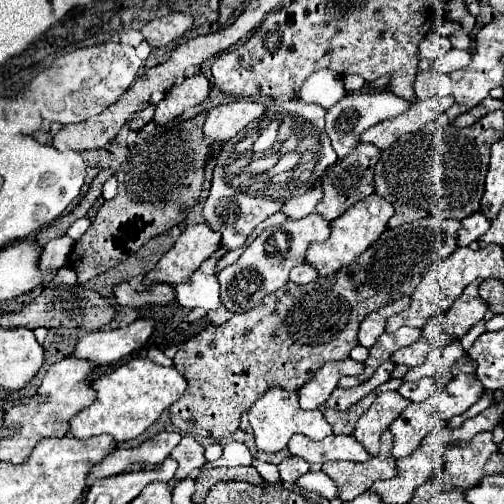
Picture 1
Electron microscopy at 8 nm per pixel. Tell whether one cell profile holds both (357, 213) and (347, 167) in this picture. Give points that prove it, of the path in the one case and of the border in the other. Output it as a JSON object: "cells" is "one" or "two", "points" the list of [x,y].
{"cells":"two","points":[[331,223],[338,216],[344,214],[352,204],[356,204],[357,201],[363,200],[375,191]]}

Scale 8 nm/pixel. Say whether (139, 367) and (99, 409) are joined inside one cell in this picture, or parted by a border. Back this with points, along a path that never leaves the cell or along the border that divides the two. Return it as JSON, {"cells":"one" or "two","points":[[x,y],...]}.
{"cells":"one","points":[[100,409]]}

